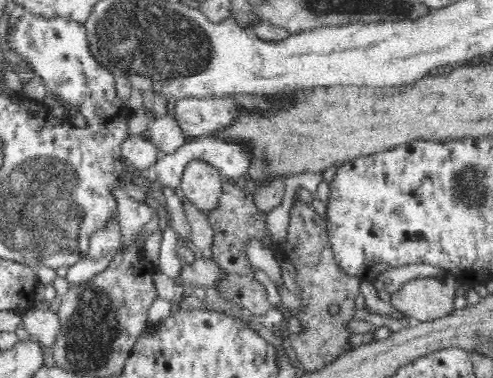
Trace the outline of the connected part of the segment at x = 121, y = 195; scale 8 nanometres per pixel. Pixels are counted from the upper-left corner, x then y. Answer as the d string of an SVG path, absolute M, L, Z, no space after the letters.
M114 184L109 192L115 199L115 209L122 228L122 246L130 243L130 239L142 229L153 216L152 209L147 204L137 202L124 192L124 187Z

